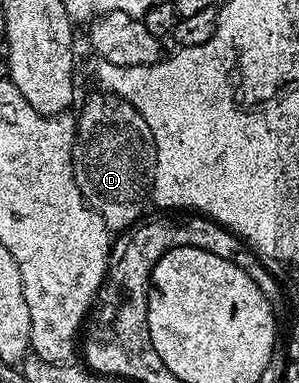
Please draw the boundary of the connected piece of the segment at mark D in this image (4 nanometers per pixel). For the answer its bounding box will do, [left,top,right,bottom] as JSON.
[72,91,156,231]

